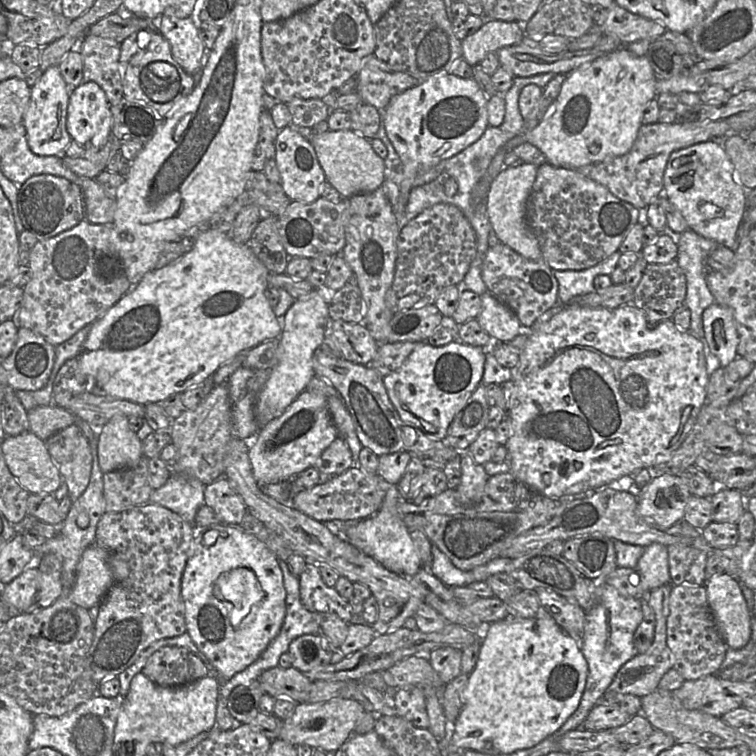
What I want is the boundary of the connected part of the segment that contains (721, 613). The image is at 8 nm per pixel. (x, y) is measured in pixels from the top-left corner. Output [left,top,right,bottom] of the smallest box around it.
[705,573,751,649]

